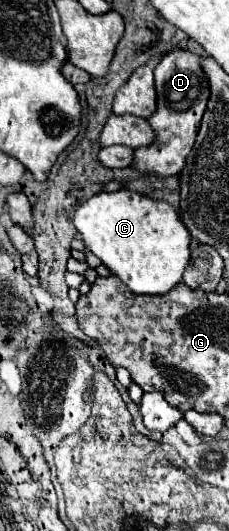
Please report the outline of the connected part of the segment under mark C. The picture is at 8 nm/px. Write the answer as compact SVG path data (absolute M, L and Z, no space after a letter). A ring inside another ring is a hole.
M129 190L101 192L77 208L73 222L87 250L135 294L167 294L181 282L189 264L191 234L169 202Z

